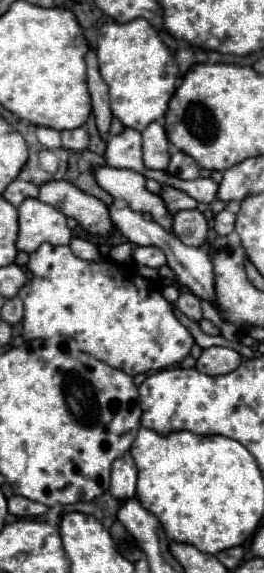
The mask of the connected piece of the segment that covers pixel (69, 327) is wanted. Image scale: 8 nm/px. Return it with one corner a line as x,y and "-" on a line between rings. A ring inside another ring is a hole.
44,243
38,251
30,255
28,269
32,271
32,281
24,285
18,293
24,303
22,337
26,341
46,339
54,335
72,337
84,353
108,363
114,369
122,369
130,377
148,371
160,371
174,363
180,363
192,349
194,337
190,331
174,317
172,305
154,289
146,279
134,275
132,279
120,275
120,267
108,259
104,261
84,261
76,257
70,247
54,247

